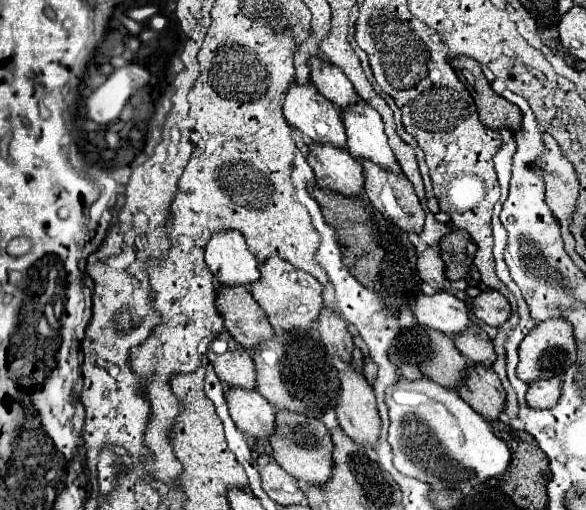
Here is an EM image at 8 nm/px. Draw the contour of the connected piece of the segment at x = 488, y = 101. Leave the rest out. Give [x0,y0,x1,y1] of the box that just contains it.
[450,55,520,129]

